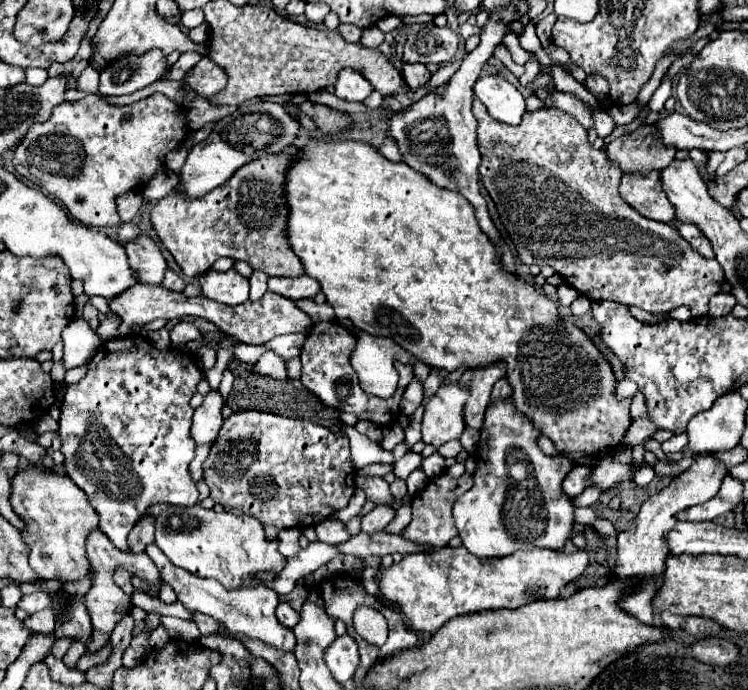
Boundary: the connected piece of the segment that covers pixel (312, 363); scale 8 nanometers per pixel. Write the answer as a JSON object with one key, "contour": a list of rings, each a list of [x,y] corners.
{"contour":[[[322,321],[322,323],[312,325],[312,329],[306,337],[306,343],[302,347],[302,355],[300,355],[300,359],[302,359],[302,383],[308,391],[318,395],[320,401],[328,407],[354,413],[360,419],[368,417],[368,421],[374,421],[378,425],[388,425],[400,413],[400,399],[402,399],[404,387],[412,379],[412,367],[410,365],[406,367],[404,363],[395,361],[394,366],[400,375],[398,391],[392,395],[392,399],[372,397],[360,387],[358,377],[354,373],[354,367],[350,365],[350,353],[354,351],[354,339],[356,337],[350,331],[346,331],[342,325],[338,325],[334,321],[328,321],[328,323]]]}

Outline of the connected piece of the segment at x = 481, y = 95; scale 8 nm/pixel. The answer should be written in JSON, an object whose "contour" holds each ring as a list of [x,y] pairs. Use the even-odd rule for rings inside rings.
{"contour":[[[486,75],[476,81],[474,95],[486,105],[490,117],[516,125],[526,113],[524,95],[502,75]]]}

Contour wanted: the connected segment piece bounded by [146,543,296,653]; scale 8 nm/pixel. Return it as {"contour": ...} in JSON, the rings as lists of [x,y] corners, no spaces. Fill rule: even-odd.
{"contour":[[[154,543],[146,547],[146,555],[158,565],[164,583],[172,585],[172,589],[178,595],[178,601],[186,609],[200,611],[204,615],[214,617],[220,625],[226,625],[226,629],[230,633],[240,633],[240,635],[246,635],[250,639],[258,639],[264,645],[274,645],[276,649],[286,649],[286,653],[294,653],[296,637],[294,637],[292,629],[286,629],[276,619],[274,609],[278,605],[278,595],[270,587],[258,585],[254,589],[252,587],[242,587],[242,589],[228,591],[214,579],[200,579],[200,577],[194,577],[192,573],[186,573],[184,569],[174,569],[174,565],[170,565],[170,561],[166,561],[164,553]]]}

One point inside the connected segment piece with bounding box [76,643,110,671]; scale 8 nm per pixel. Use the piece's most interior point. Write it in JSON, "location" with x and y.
{"location":[87,660]}

